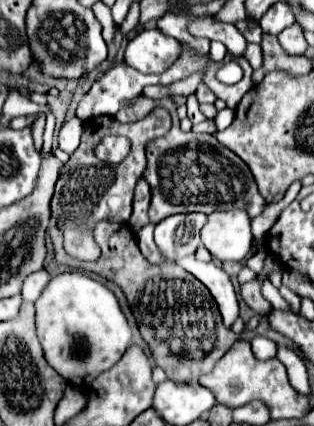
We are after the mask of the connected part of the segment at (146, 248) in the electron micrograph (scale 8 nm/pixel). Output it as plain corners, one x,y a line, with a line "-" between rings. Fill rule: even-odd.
148,223
148,225
144,225
144,229
140,229
140,231
136,233
136,237
138,237
138,247
140,247
142,255
144,255
150,263
162,263
162,257
160,257
158,249
156,249
156,245
154,245
154,241
152,241
152,229
154,229
154,225

